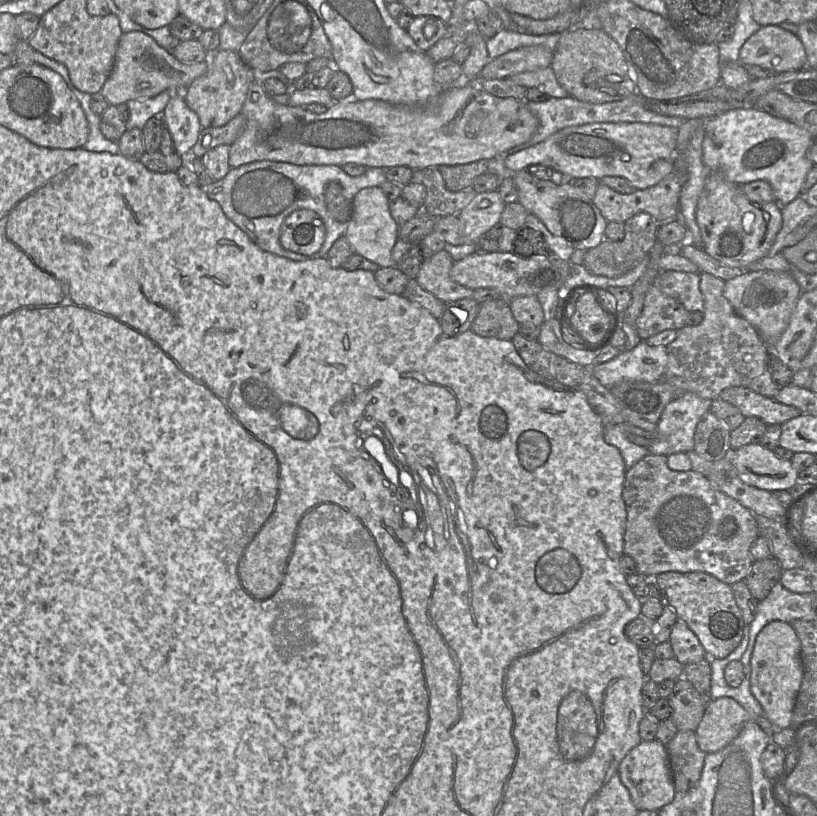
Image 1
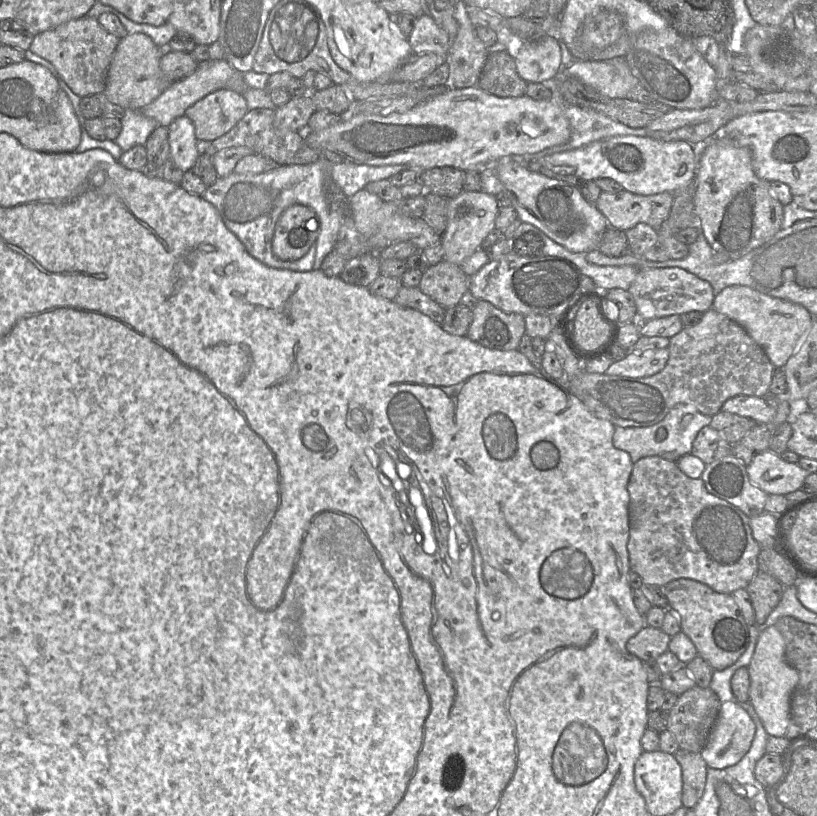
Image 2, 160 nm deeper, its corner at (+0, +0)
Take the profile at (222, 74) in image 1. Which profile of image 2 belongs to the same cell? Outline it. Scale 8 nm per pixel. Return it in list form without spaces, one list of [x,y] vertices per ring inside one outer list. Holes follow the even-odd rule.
[[[222,88],[213,91],[190,106],[185,115],[195,126],[200,142],[211,142],[231,130],[248,111],[240,93]]]

